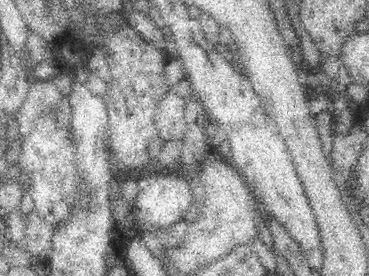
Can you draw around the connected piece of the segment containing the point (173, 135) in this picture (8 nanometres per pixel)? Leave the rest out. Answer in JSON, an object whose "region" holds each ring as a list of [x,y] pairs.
{"region":[[[173,88],[169,89],[165,97],[157,106],[154,117],[154,125],[158,131],[158,137],[164,142],[181,141],[186,130],[186,118],[184,109],[186,101],[178,97]]]}

